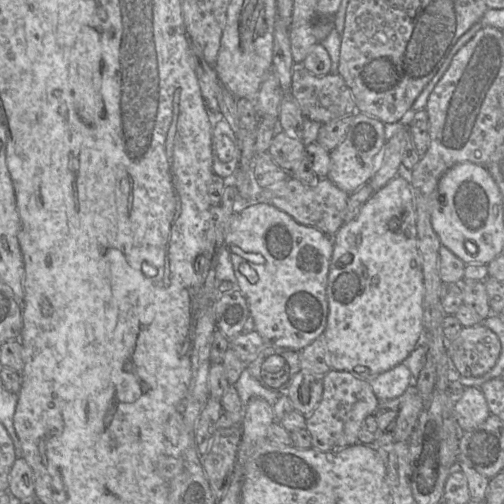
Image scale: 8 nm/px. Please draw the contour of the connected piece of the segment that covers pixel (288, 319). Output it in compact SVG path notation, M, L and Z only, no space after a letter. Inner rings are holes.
M253 200L250 204L239 204L238 210L232 217L224 243L227 247L233 264L234 274L237 279L238 289L244 295L250 315L254 320L255 330L265 340L267 345L291 349L300 352L303 348L323 334L328 316L327 284L329 267L333 254L333 239L315 227L306 226L295 221L289 214L275 206Z

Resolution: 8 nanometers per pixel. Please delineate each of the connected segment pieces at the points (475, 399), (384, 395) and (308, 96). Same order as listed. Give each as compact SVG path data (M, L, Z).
M465 387L454 408L462 431L468 431L478 426L491 414L486 398L478 387Z
M403 363L369 380L379 401L401 396L410 386L411 371Z
M294 63L291 75L290 94L297 102L305 118L325 124L356 112L356 104L349 87L337 73L324 76L311 74L302 63Z

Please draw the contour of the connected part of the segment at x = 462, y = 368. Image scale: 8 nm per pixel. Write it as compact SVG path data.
M483 323L462 327L458 336L447 343L448 355L460 375L481 377L497 363L501 353L497 334Z

